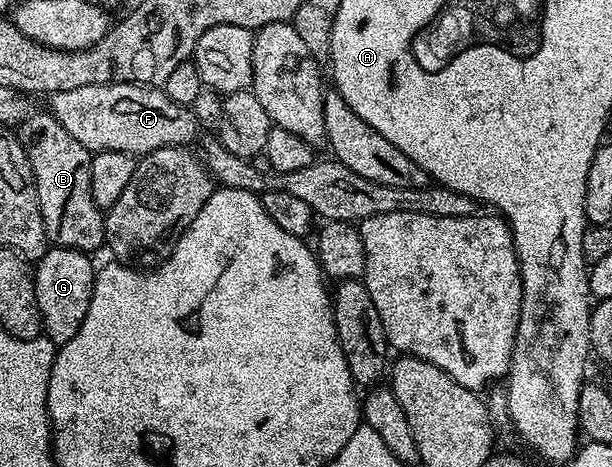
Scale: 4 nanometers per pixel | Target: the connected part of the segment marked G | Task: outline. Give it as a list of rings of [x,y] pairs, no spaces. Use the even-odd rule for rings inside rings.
[[[50,246],[33,269],[36,302],[42,315],[42,331],[45,339],[52,341],[55,346],[76,338],[76,330],[80,330],[88,314],[88,302],[92,298],[96,275],[96,264],[90,260],[93,259],[80,250]]]

